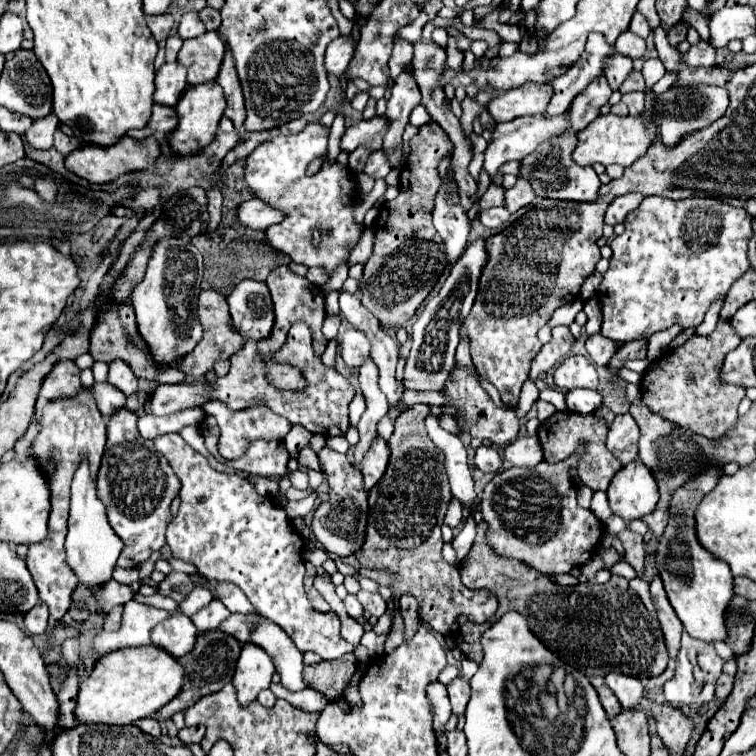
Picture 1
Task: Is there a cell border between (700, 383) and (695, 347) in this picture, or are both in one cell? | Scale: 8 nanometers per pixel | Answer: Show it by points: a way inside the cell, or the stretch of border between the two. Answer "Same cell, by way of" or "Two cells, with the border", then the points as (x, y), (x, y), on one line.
Same cell, by way of (698, 365)

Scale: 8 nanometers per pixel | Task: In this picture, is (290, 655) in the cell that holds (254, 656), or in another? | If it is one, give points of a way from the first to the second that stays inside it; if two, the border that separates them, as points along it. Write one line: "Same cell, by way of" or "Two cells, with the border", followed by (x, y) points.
Two cells, with the border (248, 642), (261, 647), (263, 651), (269, 654), (269, 657), (273, 660), (276, 672)

